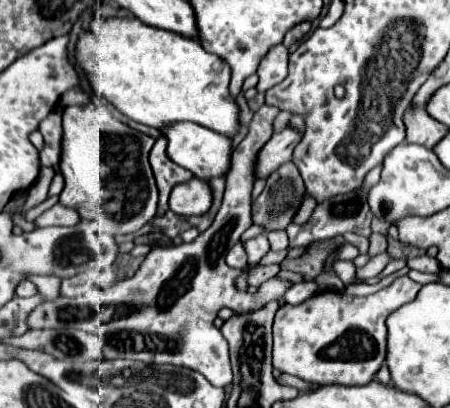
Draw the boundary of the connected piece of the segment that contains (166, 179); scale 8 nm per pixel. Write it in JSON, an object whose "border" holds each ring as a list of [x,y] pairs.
{"border":[[[159,138],[155,142],[155,146],[151,148],[149,154],[149,162],[157,180],[157,188],[159,188],[159,214],[167,212],[167,200],[169,200],[169,192],[173,190],[175,184],[179,182],[187,182],[193,178],[193,174],[181,166],[177,166],[175,162],[171,162],[171,158],[167,158],[167,142],[165,138]]]}

